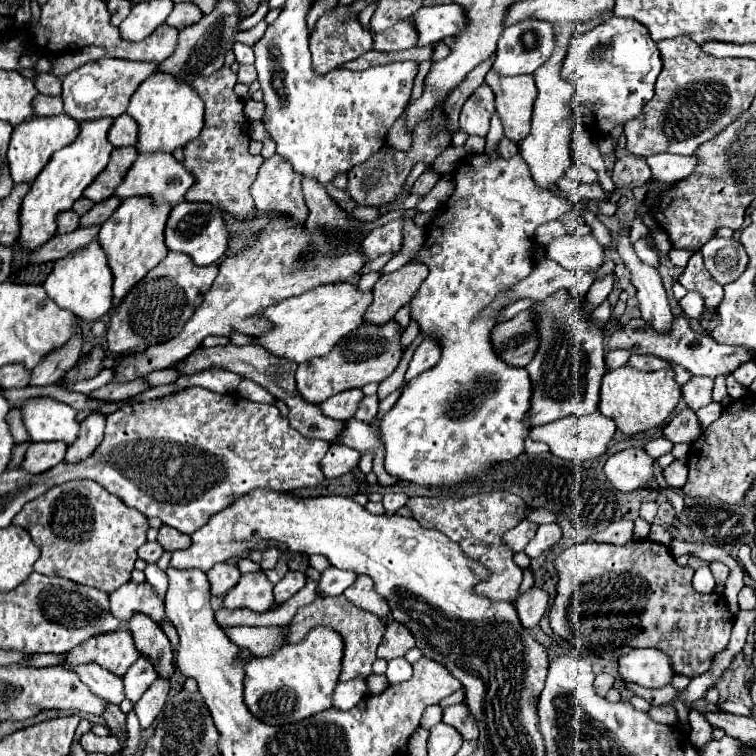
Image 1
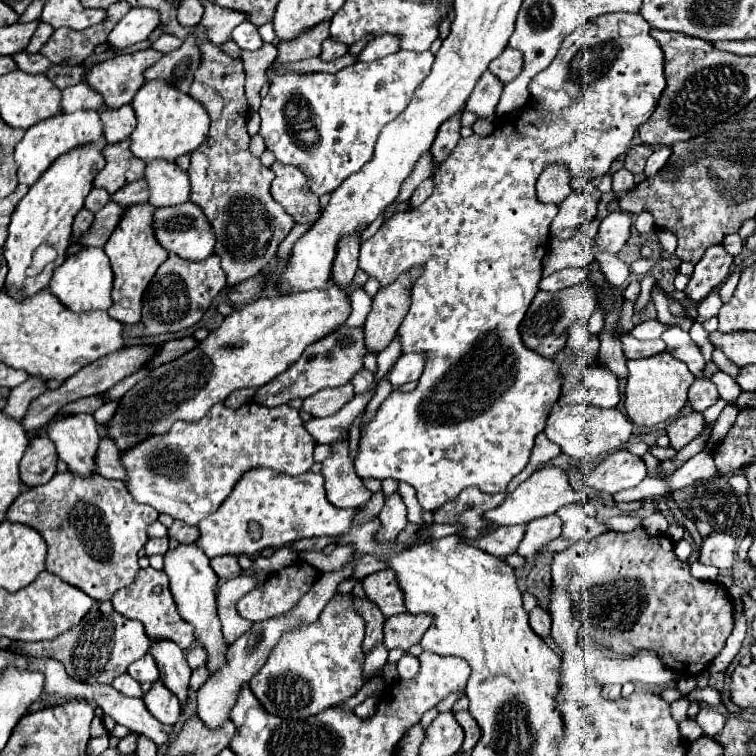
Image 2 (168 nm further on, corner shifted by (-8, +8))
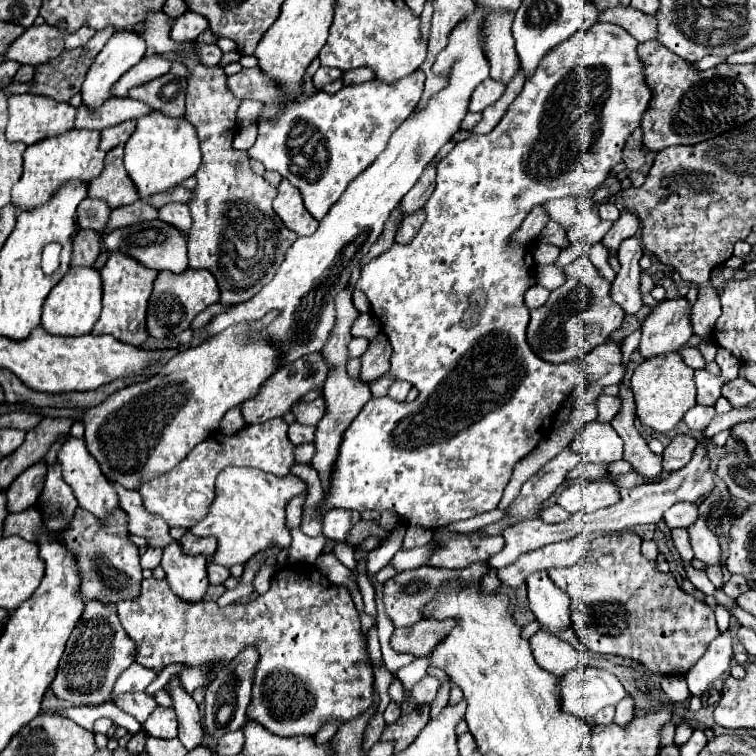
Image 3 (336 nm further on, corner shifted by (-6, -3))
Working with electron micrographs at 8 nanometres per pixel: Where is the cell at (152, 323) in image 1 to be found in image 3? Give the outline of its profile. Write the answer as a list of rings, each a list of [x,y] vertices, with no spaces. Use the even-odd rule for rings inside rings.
[[[186,269],[180,275],[170,271],[160,271],[158,279],[154,281],[154,291],[148,303],[148,315],[146,315],[148,335],[154,339],[168,339],[190,329],[194,317],[202,313],[208,305],[218,303],[218,299],[220,299],[220,289],[218,283],[214,281],[214,275],[210,275],[210,271]]]

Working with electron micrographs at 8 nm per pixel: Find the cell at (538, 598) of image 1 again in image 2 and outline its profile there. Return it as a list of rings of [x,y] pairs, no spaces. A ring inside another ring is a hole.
[[[536,606],[530,612],[530,626],[540,638],[548,638],[550,636],[550,622],[552,622],[550,614],[546,610],[542,610],[540,606]]]

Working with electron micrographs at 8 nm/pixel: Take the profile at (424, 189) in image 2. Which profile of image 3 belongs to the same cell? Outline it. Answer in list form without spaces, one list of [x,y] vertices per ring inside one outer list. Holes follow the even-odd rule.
[[[418,209],[410,215],[406,215],[398,227],[398,233],[396,233],[396,241],[398,243],[410,243],[410,239],[414,239],[414,235],[418,233],[418,227],[422,225],[424,221],[424,209]]]

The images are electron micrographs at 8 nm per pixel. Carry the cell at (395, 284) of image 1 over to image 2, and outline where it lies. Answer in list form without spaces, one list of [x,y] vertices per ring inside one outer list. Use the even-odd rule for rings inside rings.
[[[420,268],[404,272],[388,288],[380,288],[372,300],[372,310],[364,326],[364,344],[370,352],[382,352],[398,332],[404,316],[408,314],[410,284],[420,274]]]

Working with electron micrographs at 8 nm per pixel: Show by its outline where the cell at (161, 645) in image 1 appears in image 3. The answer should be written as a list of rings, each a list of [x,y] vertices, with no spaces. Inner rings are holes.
[[[172,675],[166,687],[172,697],[172,707],[176,711],[176,717],[178,717],[178,739],[188,749],[202,745],[204,731],[202,731],[202,717],[200,717],[200,709],[196,701],[190,697],[190,693],[182,689],[178,675]]]

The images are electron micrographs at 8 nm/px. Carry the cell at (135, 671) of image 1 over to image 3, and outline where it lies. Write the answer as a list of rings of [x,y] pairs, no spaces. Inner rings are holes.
[[[132,663],[116,681],[114,685],[114,695],[122,693],[122,691],[144,691],[154,679],[156,679],[156,671],[142,667],[140,663]]]

